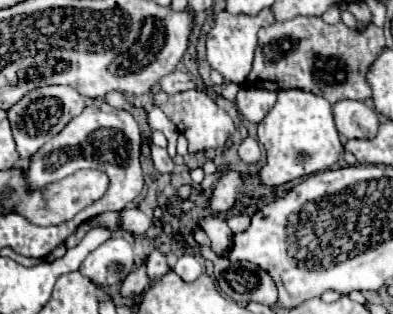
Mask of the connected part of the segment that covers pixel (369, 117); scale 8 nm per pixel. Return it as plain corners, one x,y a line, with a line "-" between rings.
339,100
333,104
337,132
345,138
371,138
377,132
377,112
359,100

